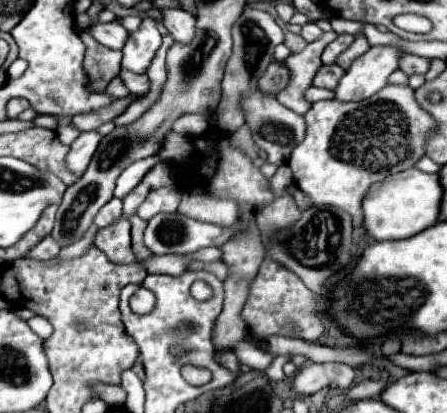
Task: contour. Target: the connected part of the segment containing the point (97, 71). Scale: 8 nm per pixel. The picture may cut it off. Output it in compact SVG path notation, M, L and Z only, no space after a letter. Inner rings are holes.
M80 32L80 38L86 44L84 56L84 72L88 76L86 88L106 92L110 80L118 76L122 70L122 52L104 48L88 32Z

